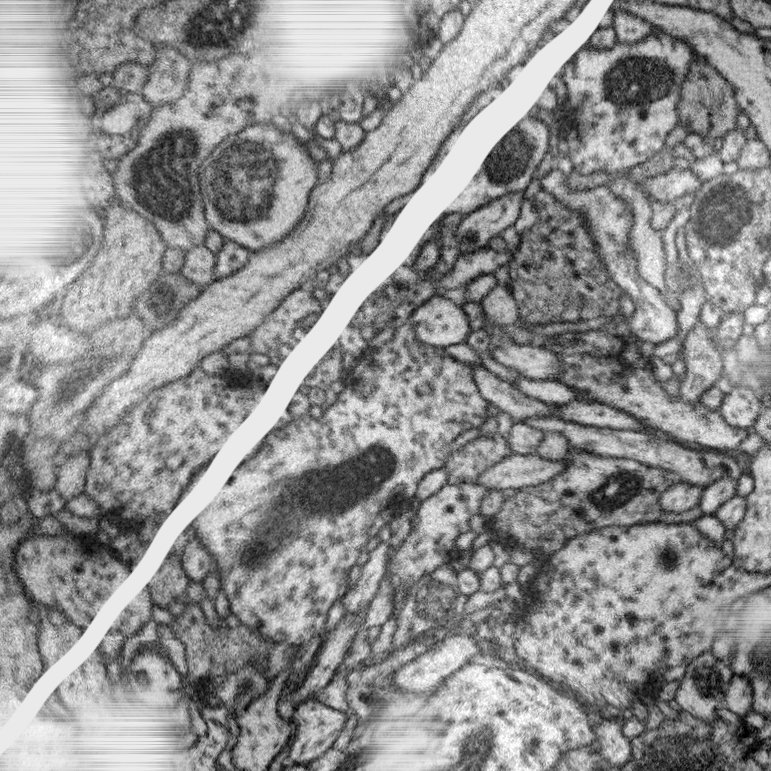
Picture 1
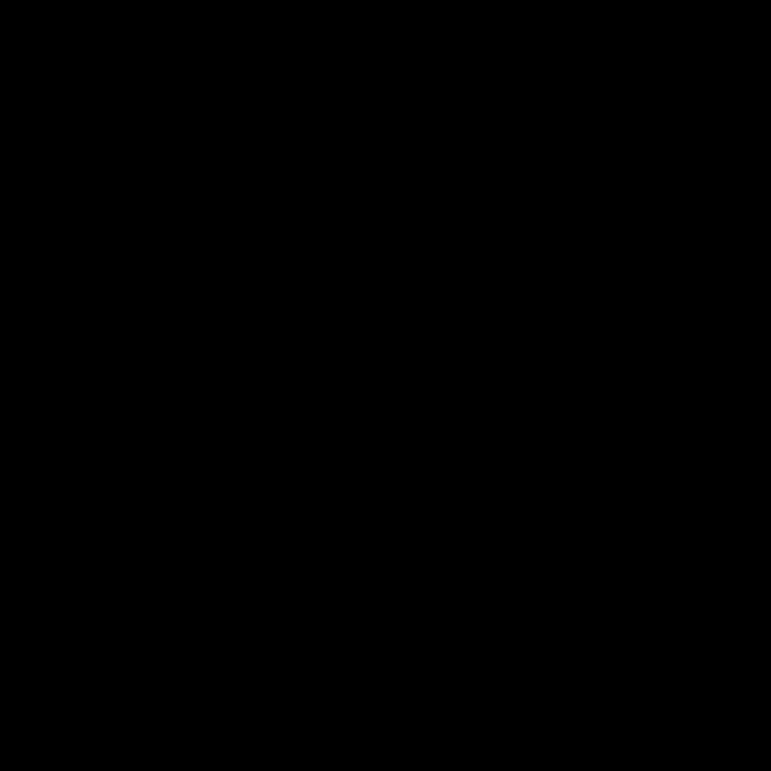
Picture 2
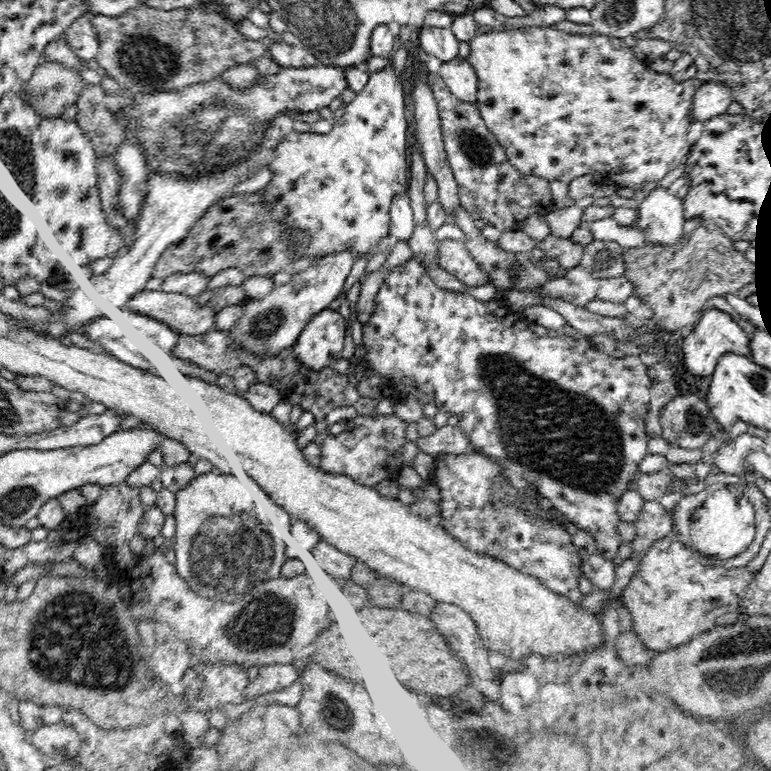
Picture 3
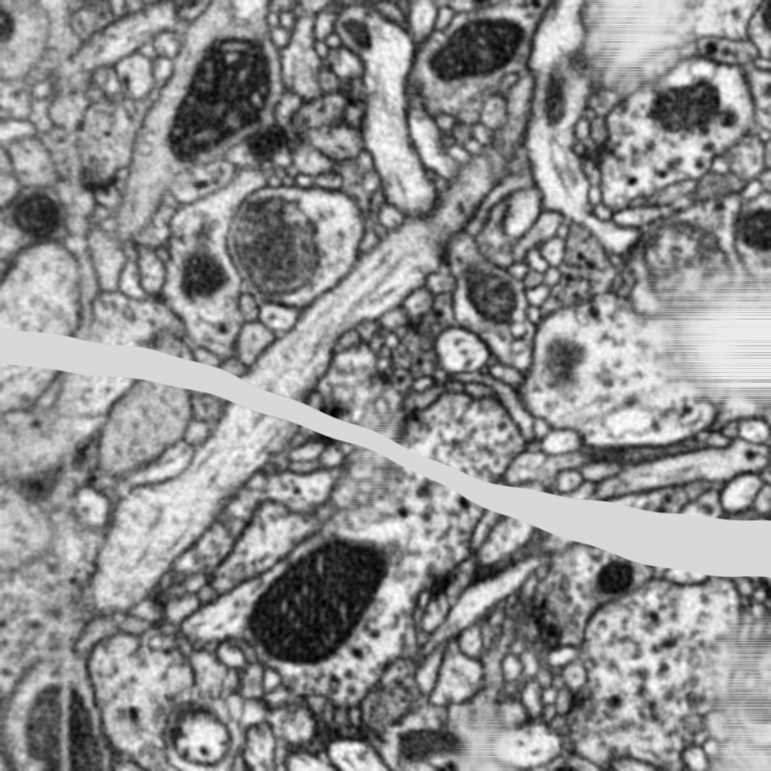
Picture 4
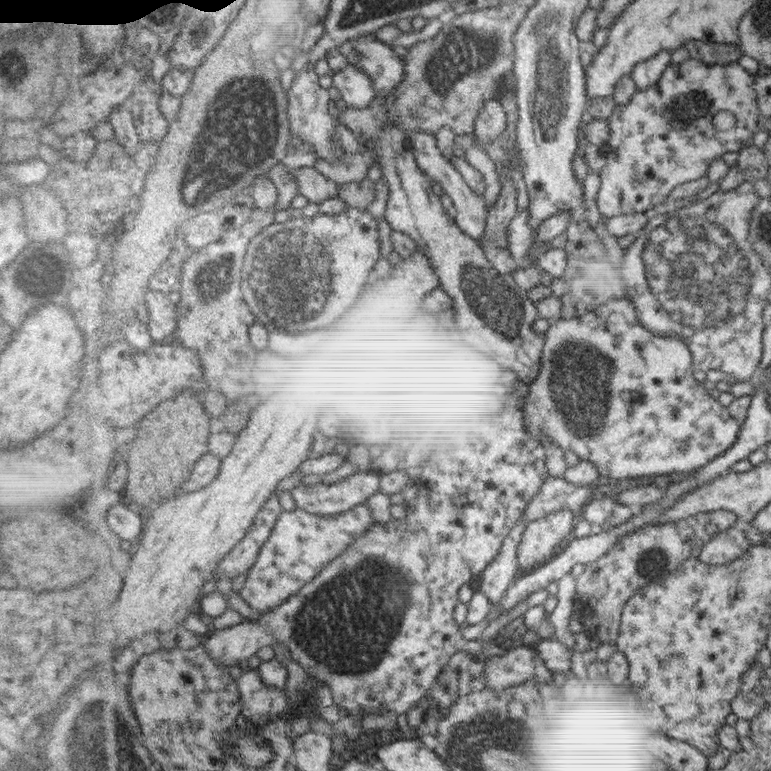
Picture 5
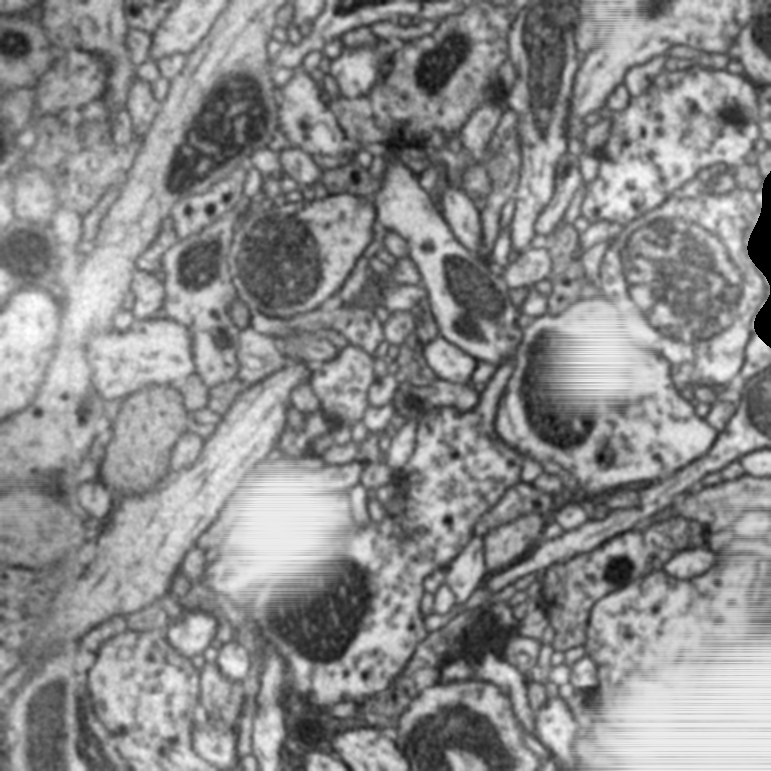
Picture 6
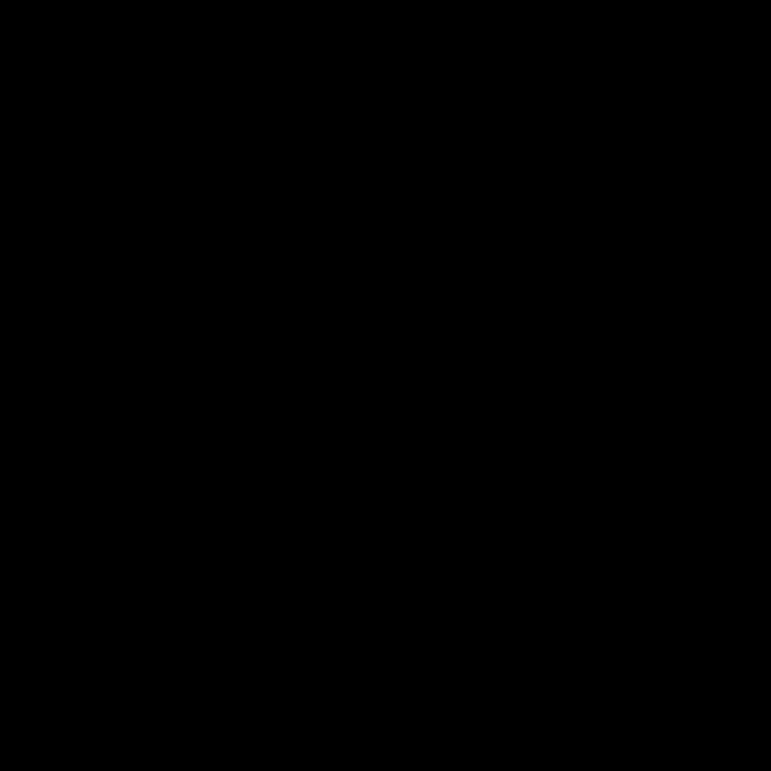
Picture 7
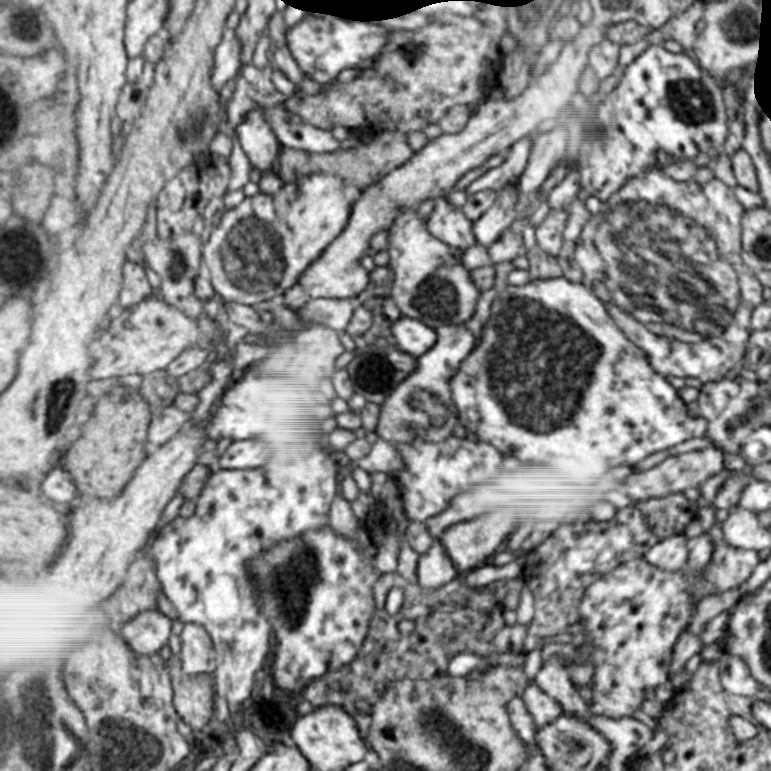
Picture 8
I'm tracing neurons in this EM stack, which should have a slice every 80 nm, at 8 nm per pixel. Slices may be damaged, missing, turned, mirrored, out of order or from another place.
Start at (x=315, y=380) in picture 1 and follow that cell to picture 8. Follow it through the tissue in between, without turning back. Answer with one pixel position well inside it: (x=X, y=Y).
(x=317, y=347)

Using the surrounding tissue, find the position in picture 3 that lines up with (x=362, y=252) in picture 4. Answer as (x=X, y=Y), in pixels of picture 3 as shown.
(x=222, y=468)

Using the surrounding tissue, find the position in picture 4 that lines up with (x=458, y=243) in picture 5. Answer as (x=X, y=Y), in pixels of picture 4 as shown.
(x=456, y=232)

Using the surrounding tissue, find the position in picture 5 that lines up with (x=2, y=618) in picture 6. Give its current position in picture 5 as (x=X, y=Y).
(x=37, y=648)

